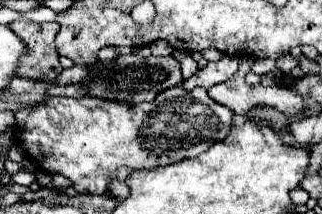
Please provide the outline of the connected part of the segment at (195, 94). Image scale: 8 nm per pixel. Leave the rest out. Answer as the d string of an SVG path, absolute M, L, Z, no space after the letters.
M180 85L162 91L152 103L140 103L138 107L126 107L124 103L108 103L92 97L48 97L44 104L34 109L16 111L16 139L40 169L48 173L60 173L74 183L78 193L106 193L110 177L114 177L118 167L130 169L154 169L182 161L184 157L196 157L208 151L214 143L224 141L232 127L232 111L206 93L206 89L196 87L190 93Z

